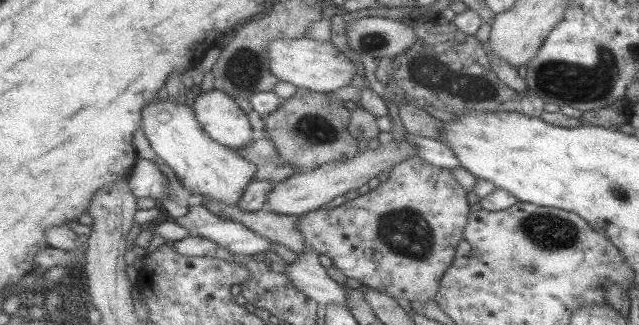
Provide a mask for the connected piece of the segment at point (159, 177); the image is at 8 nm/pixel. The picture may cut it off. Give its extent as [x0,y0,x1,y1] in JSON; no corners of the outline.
[130,159,170,199]

